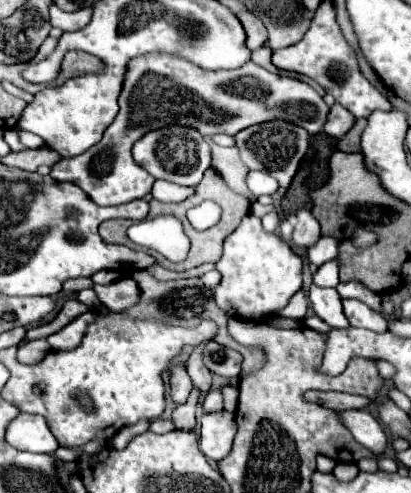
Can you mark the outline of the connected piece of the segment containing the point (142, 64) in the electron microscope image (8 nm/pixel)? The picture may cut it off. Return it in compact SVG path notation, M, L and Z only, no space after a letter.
M172 53L134 57L126 67L118 105L120 113L106 129L100 143L92 145L82 155L60 159L50 171L52 179L78 185L96 205L122 205L152 191L156 179L140 169L130 153L134 141L148 131L170 123L182 123L194 125L206 137L216 133L236 135L250 125L284 119L306 127L308 133L314 135L322 131L330 113L330 107L308 83L270 73L252 61L232 71L208 71Z

